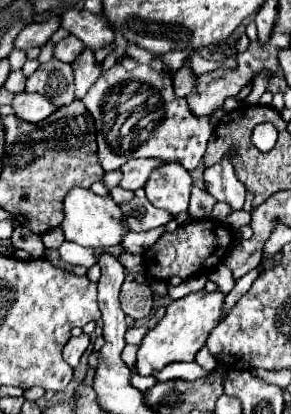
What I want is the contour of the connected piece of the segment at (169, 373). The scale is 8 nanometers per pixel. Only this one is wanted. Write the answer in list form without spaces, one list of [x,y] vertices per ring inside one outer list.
[[[177,363],[177,365],[169,365],[165,369],[161,369],[159,373],[155,373],[153,377],[157,381],[175,381],[175,379],[199,379],[199,377],[205,377],[207,371],[203,371],[197,363]]]

